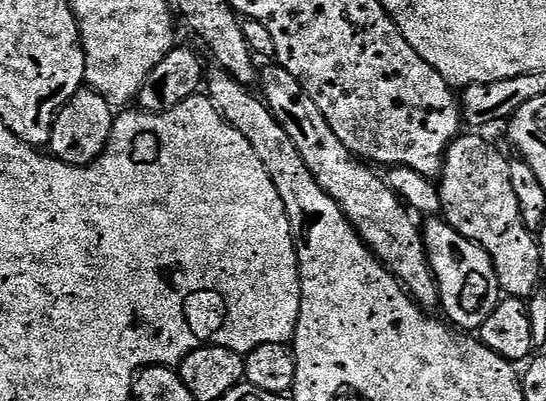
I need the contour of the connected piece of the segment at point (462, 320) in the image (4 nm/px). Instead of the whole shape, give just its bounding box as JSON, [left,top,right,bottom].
[420,218,500,330]

